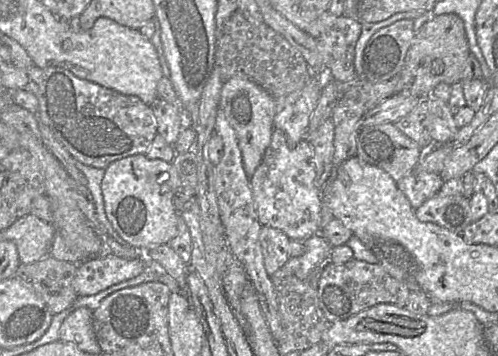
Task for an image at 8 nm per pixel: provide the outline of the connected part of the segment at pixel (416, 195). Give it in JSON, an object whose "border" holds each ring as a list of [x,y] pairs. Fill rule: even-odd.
{"border":[[[412,171],[397,181],[398,188],[405,194],[414,209],[436,195],[445,181],[434,173]]]}

